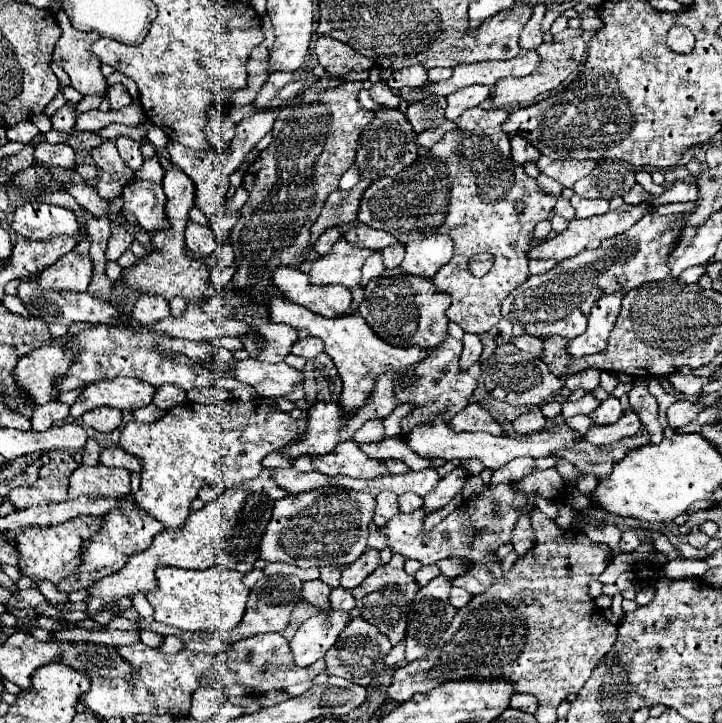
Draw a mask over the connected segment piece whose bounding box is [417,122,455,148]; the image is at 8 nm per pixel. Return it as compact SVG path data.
M441 122L441 124L439 124L437 128L433 128L433 130L423 130L423 132L417 134L419 144L425 146L425 148L433 148L433 144L439 142L439 140L443 138L443 134L449 132L449 130L455 130L455 124L453 124L453 122Z

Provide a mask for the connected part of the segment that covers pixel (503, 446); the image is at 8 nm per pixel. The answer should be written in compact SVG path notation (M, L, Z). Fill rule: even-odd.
M439 422L439 426L419 426L409 436L405 436L405 442L423 458L445 458L445 460L481 460L487 468L497 470L511 462L517 456L531 456L531 458L543 458L549 456L551 450L571 446L575 442L575 434L565 424L555 424L543 432L529 434L529 436L493 436L489 432L483 434L459 434L447 428L445 422Z

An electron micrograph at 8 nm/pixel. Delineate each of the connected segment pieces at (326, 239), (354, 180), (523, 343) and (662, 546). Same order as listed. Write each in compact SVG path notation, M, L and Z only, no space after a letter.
M333 226L333 228L325 230L325 232L317 238L317 242L313 244L313 250L315 250L319 256L321 256L321 254L329 254L331 246L333 246L339 238L341 238L341 232L337 230L337 226Z
M352 165L341 177L339 188L349 190L360 181L359 171L356 165Z
M529 334L511 336L509 342L515 344L517 348L521 348L523 352L529 352L529 354L535 354L535 356L539 356L539 350L541 350L541 346L543 346L541 338L535 338L535 336L529 336Z
M649 530L649 536L651 536L653 546L655 546L657 550L661 550L663 554L667 554L667 556L669 556L669 560L683 558L683 556L679 554L679 550L669 542L669 538L667 538L665 534L661 534L661 532L657 532L657 530Z

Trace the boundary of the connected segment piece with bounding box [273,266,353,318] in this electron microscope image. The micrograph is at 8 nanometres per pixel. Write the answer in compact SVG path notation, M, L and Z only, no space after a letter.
M287 266L275 270L273 282L291 302L307 306L315 314L325 318L341 318L341 314L353 314L353 296L347 286L313 286L307 282L305 272Z

